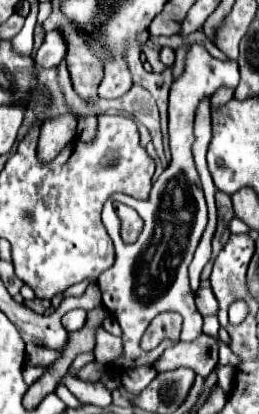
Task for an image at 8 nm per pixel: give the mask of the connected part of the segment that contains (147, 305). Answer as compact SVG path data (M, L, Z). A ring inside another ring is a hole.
M194 44L186 52L184 72L174 80L170 88L170 106L168 106L168 130L170 130L170 152L172 160L170 166L158 176L158 180L152 186L148 200L134 200L124 194L114 194L102 212L102 222L114 240L116 246L116 262L110 270L104 270L98 278L98 288L102 292L102 304L104 308L118 320L122 326L122 340L124 340L124 358L120 360L122 372L136 368L136 366L152 366L158 356L174 346L176 342L162 342L156 350L144 352L140 348L140 338L146 332L152 318L156 318L162 312L178 312L184 318L180 342L192 342L202 334L202 316L194 304L194 292L188 282L188 264L192 262L194 250L200 242L200 236L208 222L208 210L206 200L200 184L200 176L194 166L192 158L192 126L194 126L194 114L196 106L204 96L212 96L218 88L238 86L238 64L236 61L216 59L202 46ZM114 202L122 202L130 208L134 208L144 228L134 244L124 244L120 238L120 218L116 214Z

